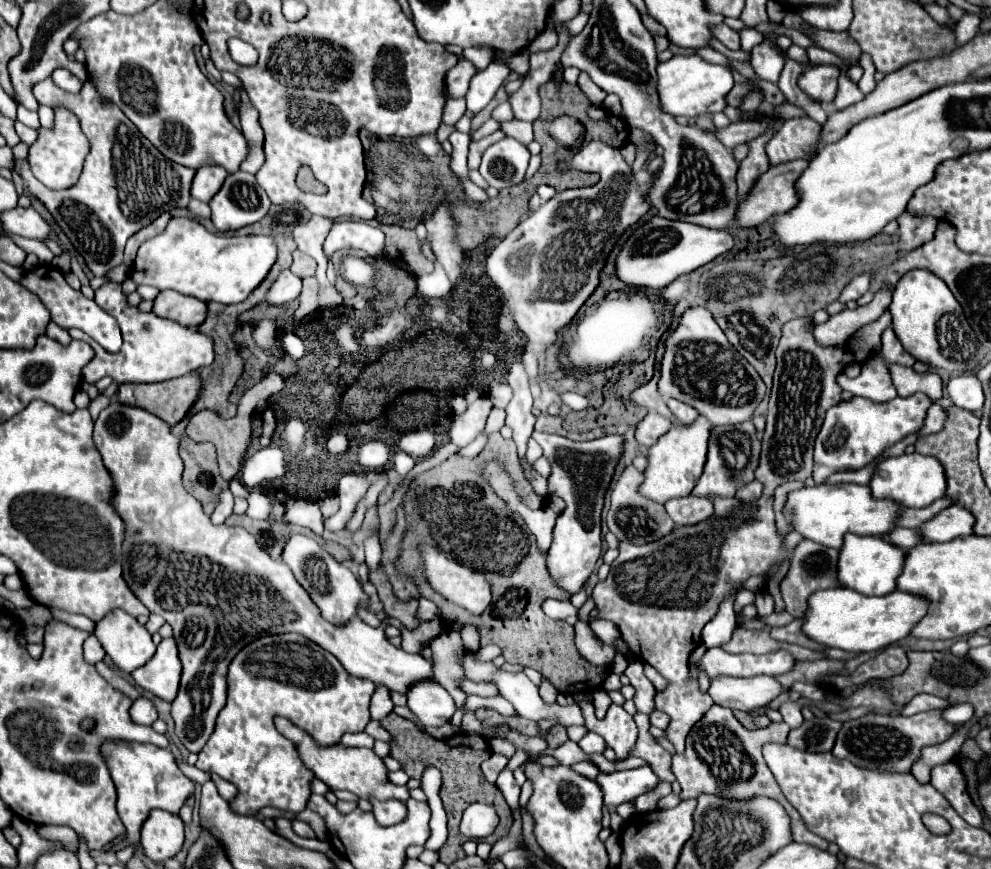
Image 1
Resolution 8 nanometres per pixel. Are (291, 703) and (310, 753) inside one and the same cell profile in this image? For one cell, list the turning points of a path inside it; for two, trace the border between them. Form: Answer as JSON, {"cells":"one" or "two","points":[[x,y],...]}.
{"cells":"two","points":[[276,717],[289,717],[296,726],[307,730],[310,736],[317,740],[319,745],[328,745]]}

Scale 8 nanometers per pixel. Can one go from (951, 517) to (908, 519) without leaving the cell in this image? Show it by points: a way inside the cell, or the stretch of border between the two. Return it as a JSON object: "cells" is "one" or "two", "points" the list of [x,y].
{"cells":"two","points":[[919,529],[922,524],[928,523],[942,510],[953,506],[955,503]]}

